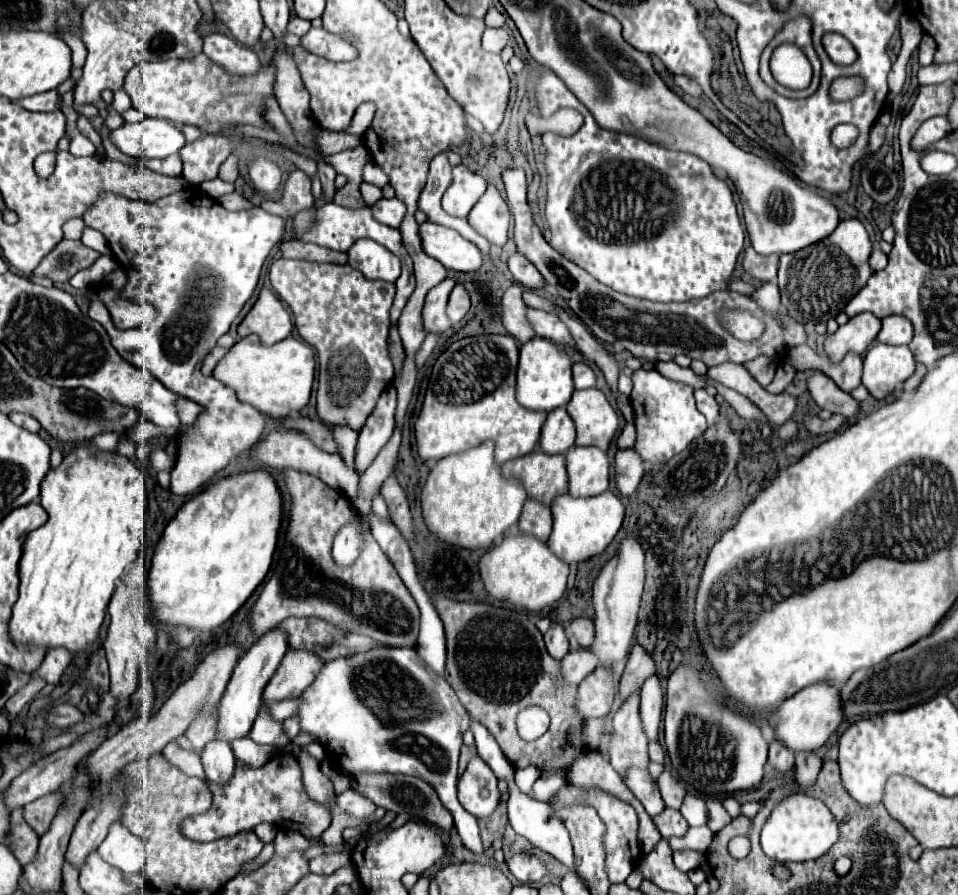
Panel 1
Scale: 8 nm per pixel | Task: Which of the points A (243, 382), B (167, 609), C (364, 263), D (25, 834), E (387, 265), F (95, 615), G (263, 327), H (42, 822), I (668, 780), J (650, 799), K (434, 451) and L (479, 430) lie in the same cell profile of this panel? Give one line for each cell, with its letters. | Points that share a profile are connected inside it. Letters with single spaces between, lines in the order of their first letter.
A
B
C E
D
F
G
H
I
J
K L

